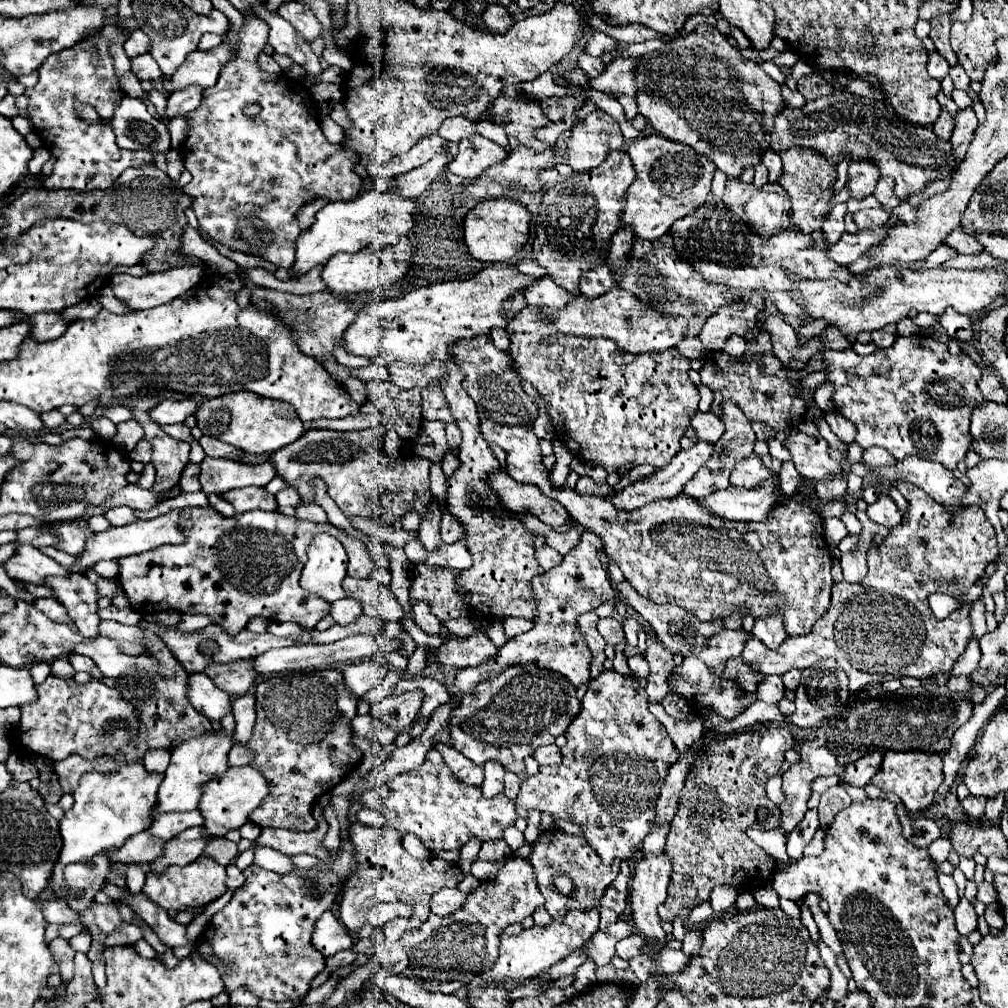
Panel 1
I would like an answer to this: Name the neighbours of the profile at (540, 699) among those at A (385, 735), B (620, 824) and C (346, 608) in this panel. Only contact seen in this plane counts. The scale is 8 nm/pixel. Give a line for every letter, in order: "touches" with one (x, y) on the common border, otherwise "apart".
A: apart
B: touches (574, 717)
C: apart

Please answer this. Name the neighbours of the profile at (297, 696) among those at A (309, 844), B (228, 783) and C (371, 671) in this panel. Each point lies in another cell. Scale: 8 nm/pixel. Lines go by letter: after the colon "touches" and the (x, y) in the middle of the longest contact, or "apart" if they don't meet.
A: touches (297, 829)
B: touches (267, 785)
C: touches (346, 685)

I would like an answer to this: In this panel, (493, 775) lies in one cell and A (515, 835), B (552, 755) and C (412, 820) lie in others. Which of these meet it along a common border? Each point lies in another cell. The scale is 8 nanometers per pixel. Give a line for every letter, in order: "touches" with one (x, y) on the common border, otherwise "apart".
A: apart
B: apart
C: touches (487, 796)

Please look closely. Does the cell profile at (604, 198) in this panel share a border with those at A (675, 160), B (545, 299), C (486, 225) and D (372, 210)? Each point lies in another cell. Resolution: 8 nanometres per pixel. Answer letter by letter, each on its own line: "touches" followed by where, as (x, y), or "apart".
A: touches (628, 185)
B: touches (558, 285)
C: touches (532, 221)
D: apart

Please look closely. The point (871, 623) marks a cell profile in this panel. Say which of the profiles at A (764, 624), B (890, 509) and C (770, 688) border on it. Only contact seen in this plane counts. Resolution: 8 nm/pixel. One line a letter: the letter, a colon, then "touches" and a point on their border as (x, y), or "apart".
A: touches (766, 645)
B: touches (897, 524)
C: touches (773, 675)

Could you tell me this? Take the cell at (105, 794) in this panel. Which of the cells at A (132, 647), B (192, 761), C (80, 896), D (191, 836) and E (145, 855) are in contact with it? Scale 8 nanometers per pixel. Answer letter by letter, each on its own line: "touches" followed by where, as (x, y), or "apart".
A: apart
B: touches (157, 796)
C: touches (75, 862)
D: apart
E: touches (126, 839)

